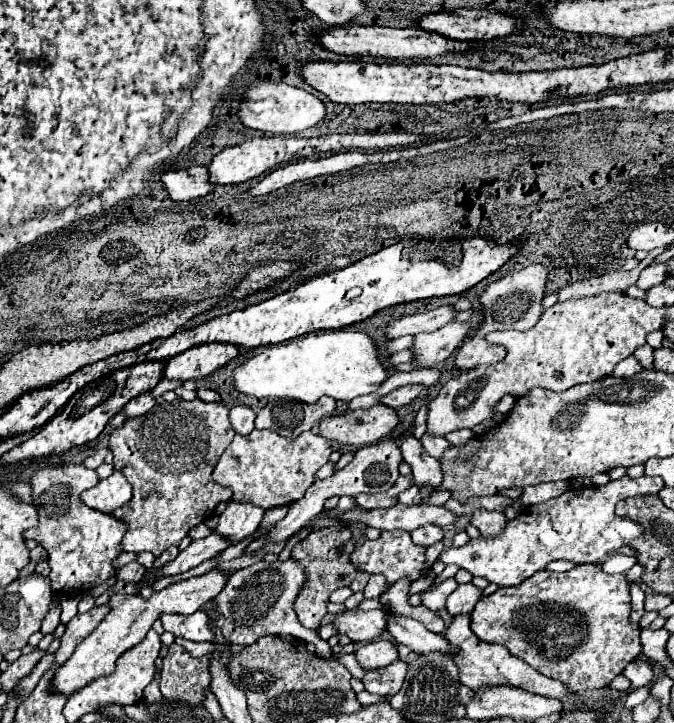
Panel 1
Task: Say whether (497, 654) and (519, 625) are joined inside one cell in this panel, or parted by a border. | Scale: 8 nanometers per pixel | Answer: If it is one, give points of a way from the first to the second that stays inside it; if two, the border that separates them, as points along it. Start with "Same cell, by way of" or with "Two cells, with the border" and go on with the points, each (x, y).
Two cells, with the border (470, 614), (471, 629), (481, 641), (503, 645), (515, 657), (522, 659), (539, 673), (551, 679), (558, 679), (570, 690)

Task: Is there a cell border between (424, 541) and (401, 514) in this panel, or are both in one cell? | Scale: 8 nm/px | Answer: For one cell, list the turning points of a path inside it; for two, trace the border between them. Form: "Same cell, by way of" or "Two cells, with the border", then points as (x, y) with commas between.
Two cells, with the border (411, 534), (411, 531), (415, 531), (415, 529), (418, 529), (419, 527), (423, 527), (423, 525), (428, 524), (433, 524), (443, 528)

